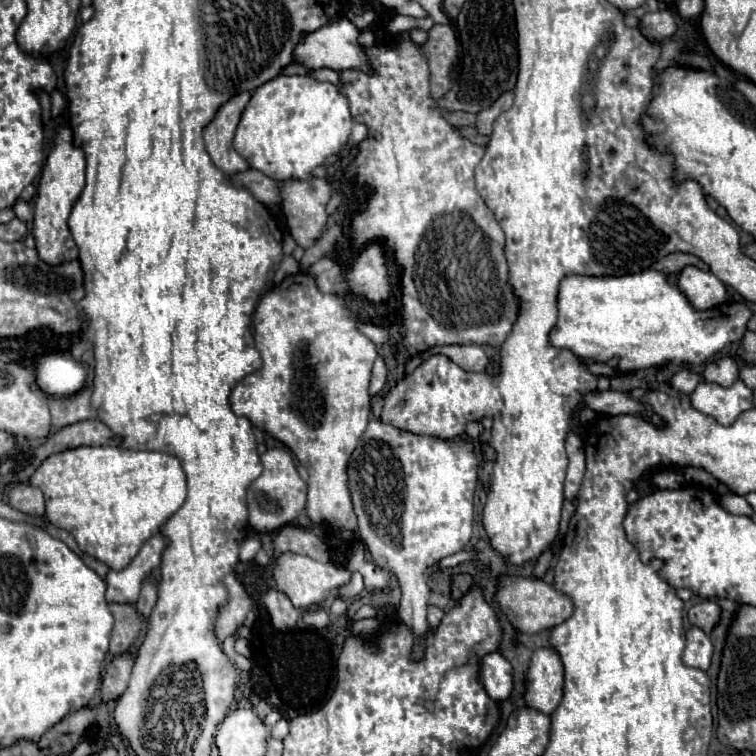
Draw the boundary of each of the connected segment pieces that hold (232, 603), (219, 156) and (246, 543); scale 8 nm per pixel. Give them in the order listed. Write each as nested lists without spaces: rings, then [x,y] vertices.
[[[229,573],[225,579],[223,579],[225,587],[227,587],[227,593],[229,593],[229,599],[227,603],[219,609],[217,613],[217,619],[215,619],[215,633],[217,633],[217,639],[219,641],[225,641],[229,635],[235,633],[235,629],[243,623],[245,615],[249,613],[249,609],[253,607],[249,595],[245,593],[243,585],[237,581],[237,577],[233,573]]]
[[[243,91],[243,93],[237,93],[235,97],[231,97],[227,103],[223,103],[219,107],[213,121],[203,129],[207,153],[211,155],[213,163],[227,175],[249,169],[247,161],[231,145],[237,123],[241,119],[245,105],[249,103],[249,97],[251,97],[249,91]]]
[[[247,538],[245,539],[239,548],[239,560],[241,562],[249,562],[252,561],[257,554],[257,552],[261,549],[261,543],[255,538]]]

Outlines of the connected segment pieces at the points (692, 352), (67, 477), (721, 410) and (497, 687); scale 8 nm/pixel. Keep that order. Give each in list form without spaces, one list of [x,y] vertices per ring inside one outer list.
[[[647,269],[637,275],[621,275],[621,277],[591,277],[591,275],[565,275],[565,279],[559,285],[557,295],[557,325],[553,327],[553,335],[549,335],[549,341],[553,347],[569,349],[581,359],[605,363],[611,357],[619,357],[623,361],[623,367],[619,367],[623,373],[647,369],[661,365],[665,361],[671,363],[689,363],[689,365],[703,365],[709,357],[713,357],[717,351],[721,351],[727,343],[733,343],[743,337],[747,331],[747,321],[751,317],[751,311],[745,303],[729,303],[727,313],[721,311],[721,315],[709,315],[705,311],[695,311],[687,297],[679,291],[679,287],[673,287],[667,283],[667,277],[655,269]]]
[[[77,447],[51,455],[29,479],[45,495],[45,515],[55,527],[69,531],[79,549],[113,571],[125,569],[139,553],[143,543],[155,535],[169,517],[183,505],[187,495],[187,481],[177,457],[161,451],[137,451],[121,447]]]
[[[741,379],[729,387],[703,381],[691,393],[691,405],[721,425],[729,425],[737,415],[753,407],[753,389],[749,389]]]
[[[487,653],[479,663],[479,681],[491,699],[503,701],[513,689],[513,669],[499,653]]]

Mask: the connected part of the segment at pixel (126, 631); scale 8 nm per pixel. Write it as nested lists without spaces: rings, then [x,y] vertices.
[[[111,603],[111,613],[115,617],[113,633],[111,633],[111,645],[109,651],[113,655],[121,655],[129,651],[137,637],[143,631],[143,617],[133,609],[133,605],[121,605],[121,603]]]

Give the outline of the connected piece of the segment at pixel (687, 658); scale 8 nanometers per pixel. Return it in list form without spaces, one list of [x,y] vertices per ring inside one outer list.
[[[691,627],[687,631],[687,645],[685,645],[685,653],[683,653],[683,663],[689,667],[697,667],[697,669],[707,671],[711,665],[711,655],[713,655],[713,645],[711,645],[709,637],[699,627]]]

